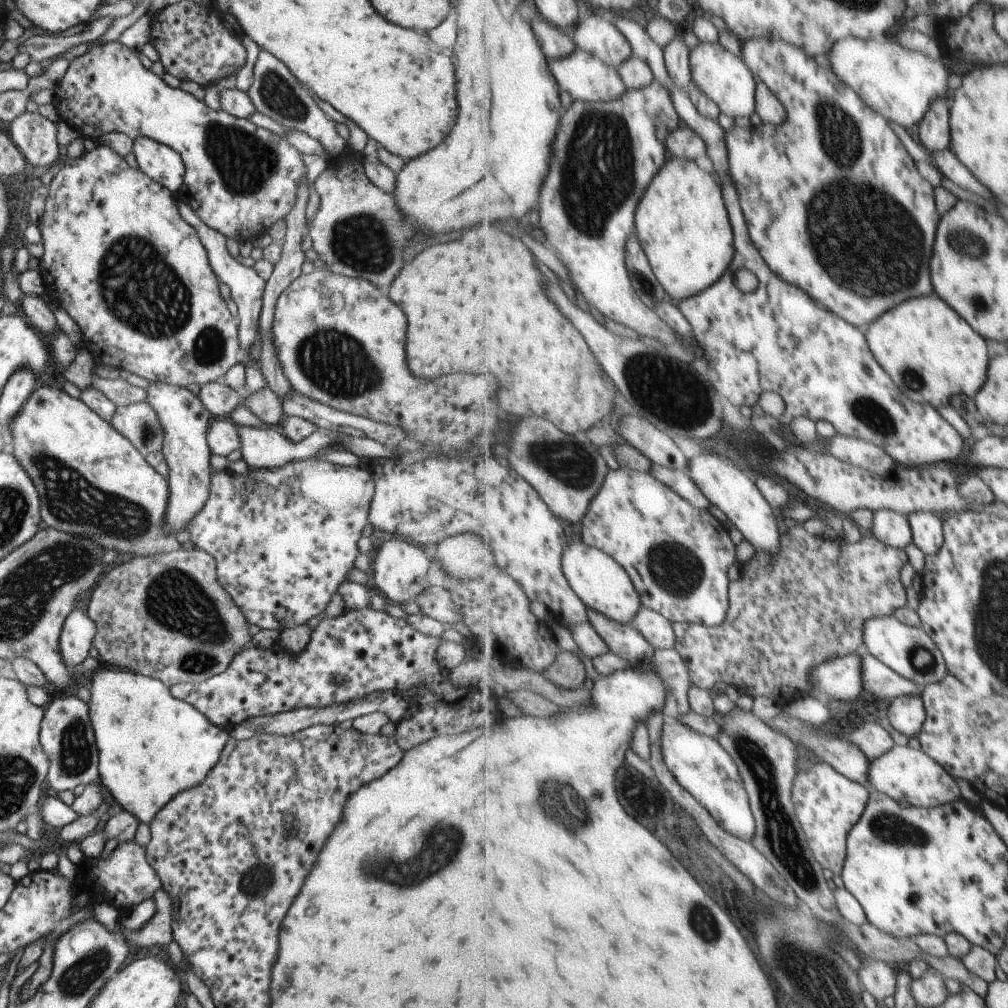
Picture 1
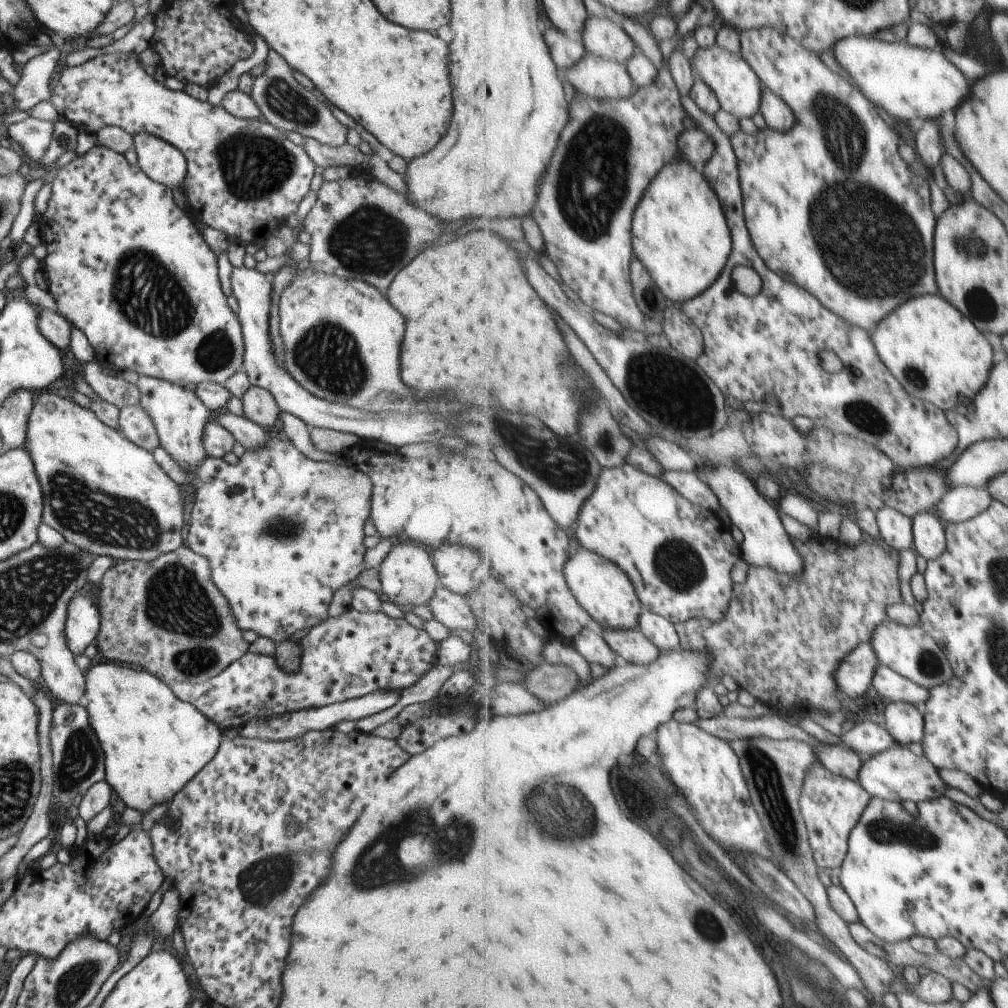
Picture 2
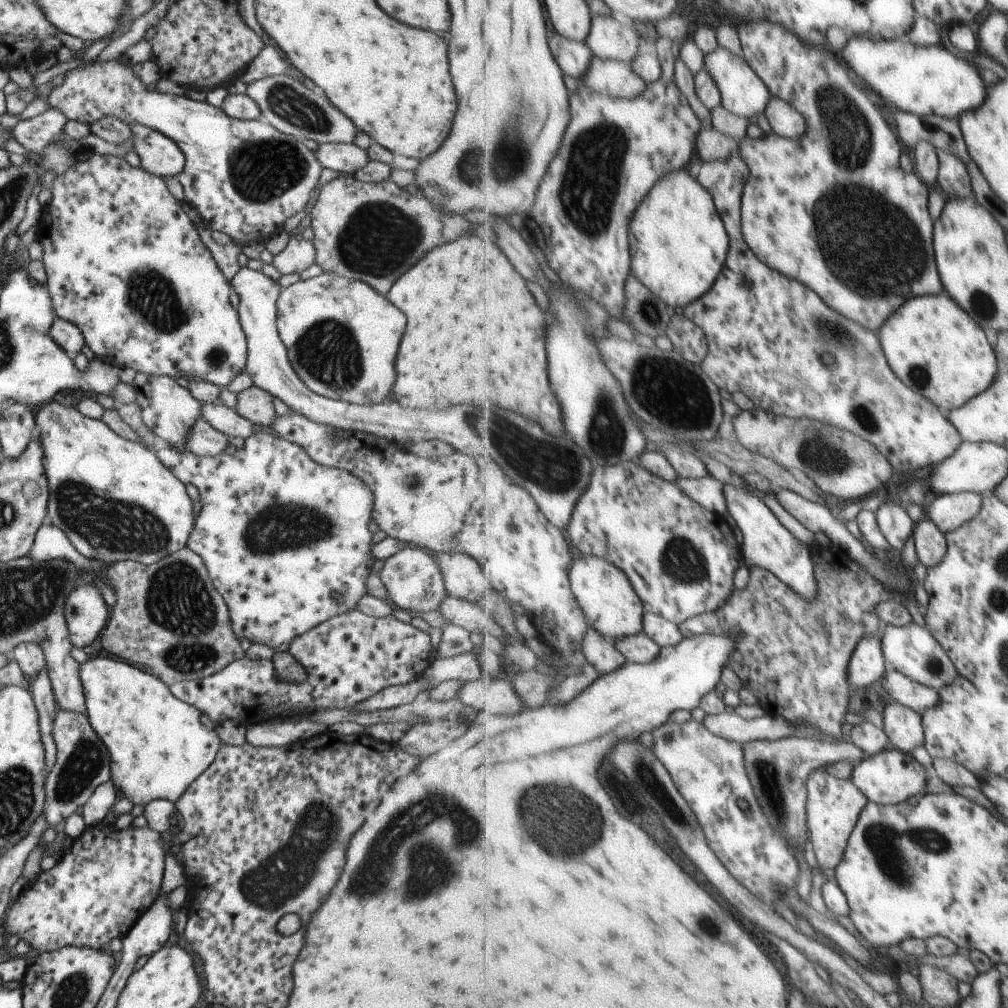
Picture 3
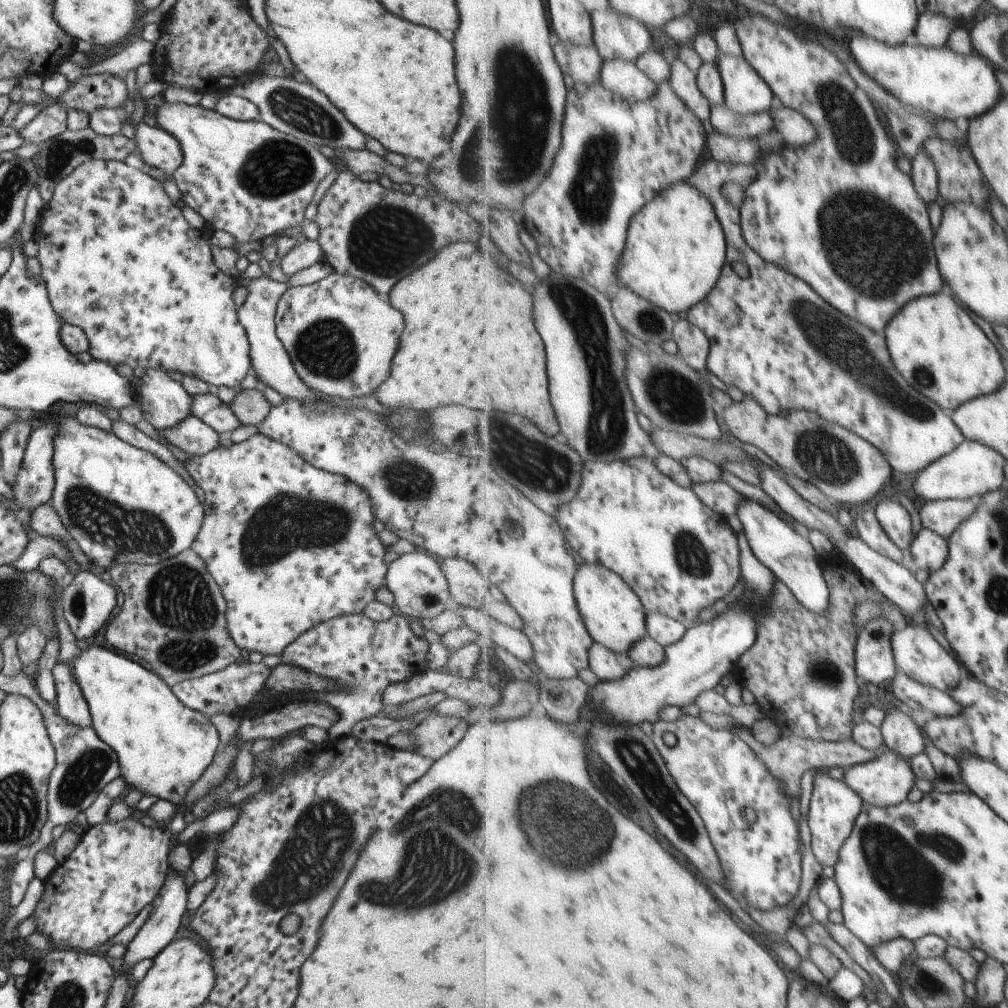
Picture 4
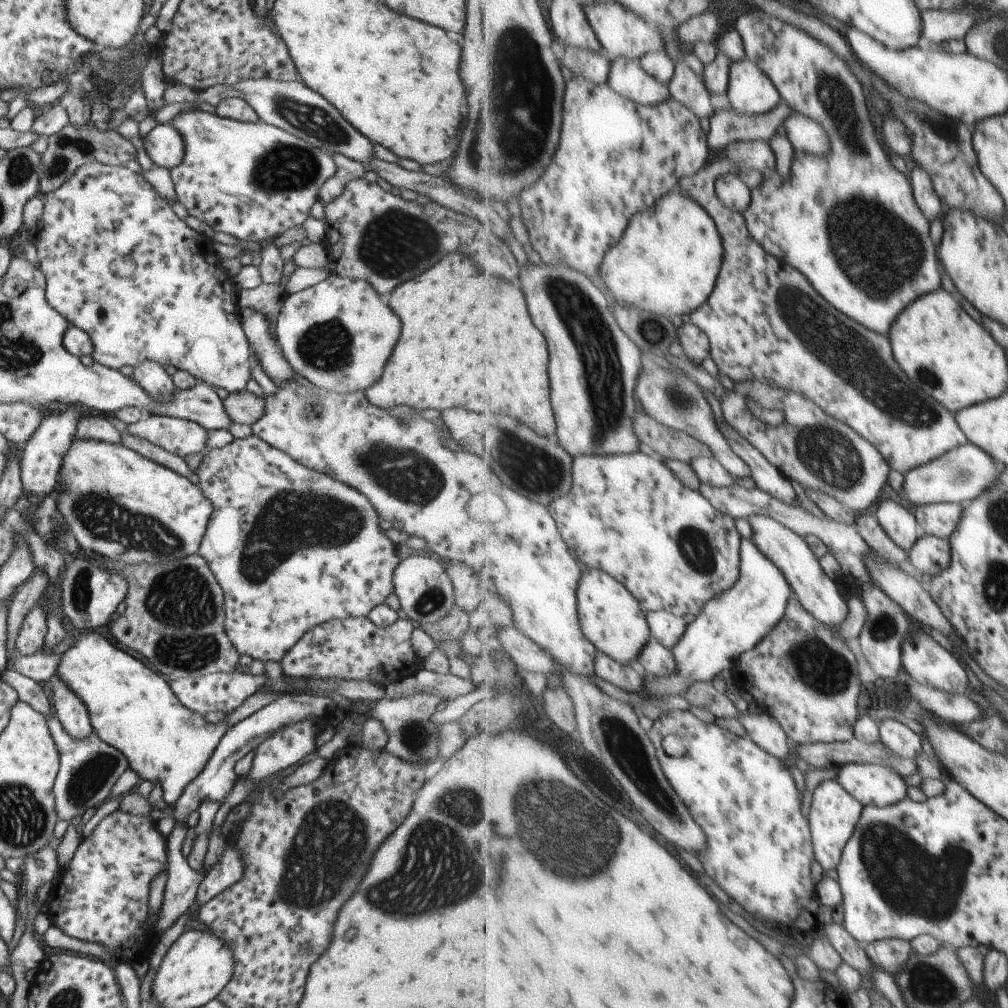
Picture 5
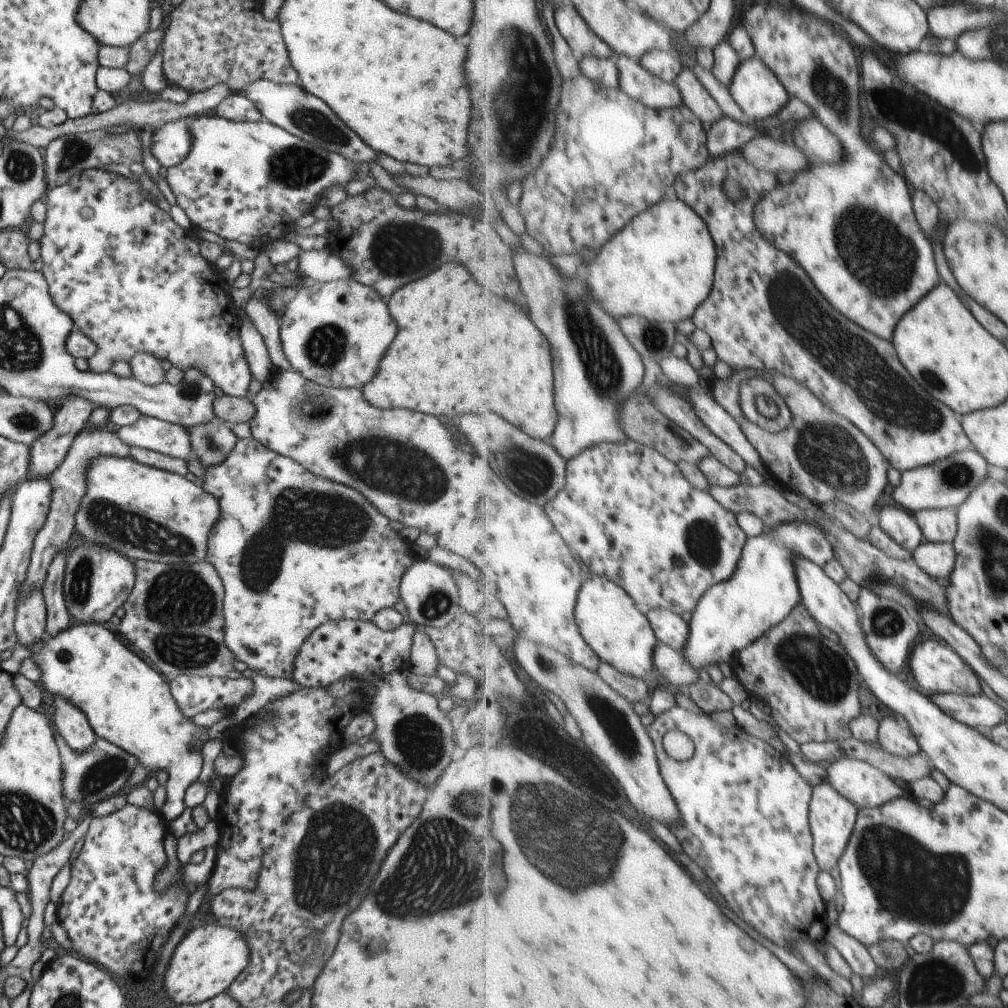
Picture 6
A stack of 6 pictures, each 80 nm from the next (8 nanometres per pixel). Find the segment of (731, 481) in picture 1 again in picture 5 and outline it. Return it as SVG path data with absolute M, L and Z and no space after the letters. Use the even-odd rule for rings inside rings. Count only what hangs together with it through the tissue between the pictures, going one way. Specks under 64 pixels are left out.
M752 514L748 519L753 529L751 539L765 553L765 556L768 556L773 564L781 569L801 604L822 623L831 625L833 628L841 626L845 619L848 619L850 605L839 582L831 580L823 572L818 556L812 548L807 546L804 536L767 515Z

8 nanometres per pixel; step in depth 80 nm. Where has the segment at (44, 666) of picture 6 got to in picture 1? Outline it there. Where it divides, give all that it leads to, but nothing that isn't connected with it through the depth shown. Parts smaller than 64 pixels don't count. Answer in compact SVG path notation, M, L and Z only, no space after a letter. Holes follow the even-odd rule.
M103 666L103 670L101 670L99 674L95 674L90 678L87 687L90 691L89 701L87 703L88 717L94 734L94 745L98 758L98 782L105 786L105 790L111 794L117 809L132 814L139 823L143 822L148 824L157 812L159 812L177 793L196 787L198 784L204 782L205 776L207 776L211 767L217 762L221 749L229 737L228 730L217 728L213 723L210 723L205 716L202 716L196 708L193 708L193 706L188 705L182 700L173 698L169 694L168 687L160 680L138 675L125 669L112 670L111 667L106 668Z

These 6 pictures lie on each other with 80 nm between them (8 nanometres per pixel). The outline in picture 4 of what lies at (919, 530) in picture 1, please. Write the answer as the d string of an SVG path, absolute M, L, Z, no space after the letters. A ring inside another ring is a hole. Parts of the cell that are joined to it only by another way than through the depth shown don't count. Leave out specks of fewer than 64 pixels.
M922 527L907 553L907 559L930 574L944 567L949 551L948 539L932 528Z

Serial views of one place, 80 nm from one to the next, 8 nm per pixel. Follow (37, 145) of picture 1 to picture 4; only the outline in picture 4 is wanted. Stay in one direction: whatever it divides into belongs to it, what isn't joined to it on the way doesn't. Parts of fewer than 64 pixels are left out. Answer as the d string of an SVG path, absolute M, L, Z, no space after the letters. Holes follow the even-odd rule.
M51 104L40 110L34 118L19 129L23 144L41 144L66 130L66 110L61 104Z

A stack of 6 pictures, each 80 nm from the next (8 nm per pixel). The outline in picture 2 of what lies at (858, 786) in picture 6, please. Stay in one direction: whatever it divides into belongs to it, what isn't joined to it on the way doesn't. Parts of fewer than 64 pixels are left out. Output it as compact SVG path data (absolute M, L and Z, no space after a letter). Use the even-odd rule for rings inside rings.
M897 743L893 748L870 757L862 764L859 782L872 797L886 801L921 801L942 797L947 792L947 781L940 776L940 769L926 755L917 756L908 747Z

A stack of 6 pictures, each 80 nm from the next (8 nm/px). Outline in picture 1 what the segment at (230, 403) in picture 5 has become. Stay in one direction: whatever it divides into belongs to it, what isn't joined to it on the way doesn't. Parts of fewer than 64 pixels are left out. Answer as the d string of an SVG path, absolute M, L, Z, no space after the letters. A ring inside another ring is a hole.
M267 386L252 395L247 395L247 398L243 398L242 404L253 415L257 416L261 422L272 428L278 427L281 420L285 417L278 396L275 396L275 393Z

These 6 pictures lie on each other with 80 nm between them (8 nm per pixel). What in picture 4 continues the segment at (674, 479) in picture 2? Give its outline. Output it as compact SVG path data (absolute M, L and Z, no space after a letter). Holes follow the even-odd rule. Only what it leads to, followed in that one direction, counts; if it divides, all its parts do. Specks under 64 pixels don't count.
M721 479L713 482L693 483L691 490L695 491L697 496L709 505L709 508L726 518L733 515L738 516L740 504L749 500Z

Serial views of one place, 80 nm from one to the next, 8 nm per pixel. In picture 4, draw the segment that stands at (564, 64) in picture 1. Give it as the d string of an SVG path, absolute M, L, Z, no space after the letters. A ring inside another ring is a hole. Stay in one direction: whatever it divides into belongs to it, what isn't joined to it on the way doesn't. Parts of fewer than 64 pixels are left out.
M625 59L606 60L602 64L599 84L630 101L651 99L659 91L659 85L651 77L635 62Z

